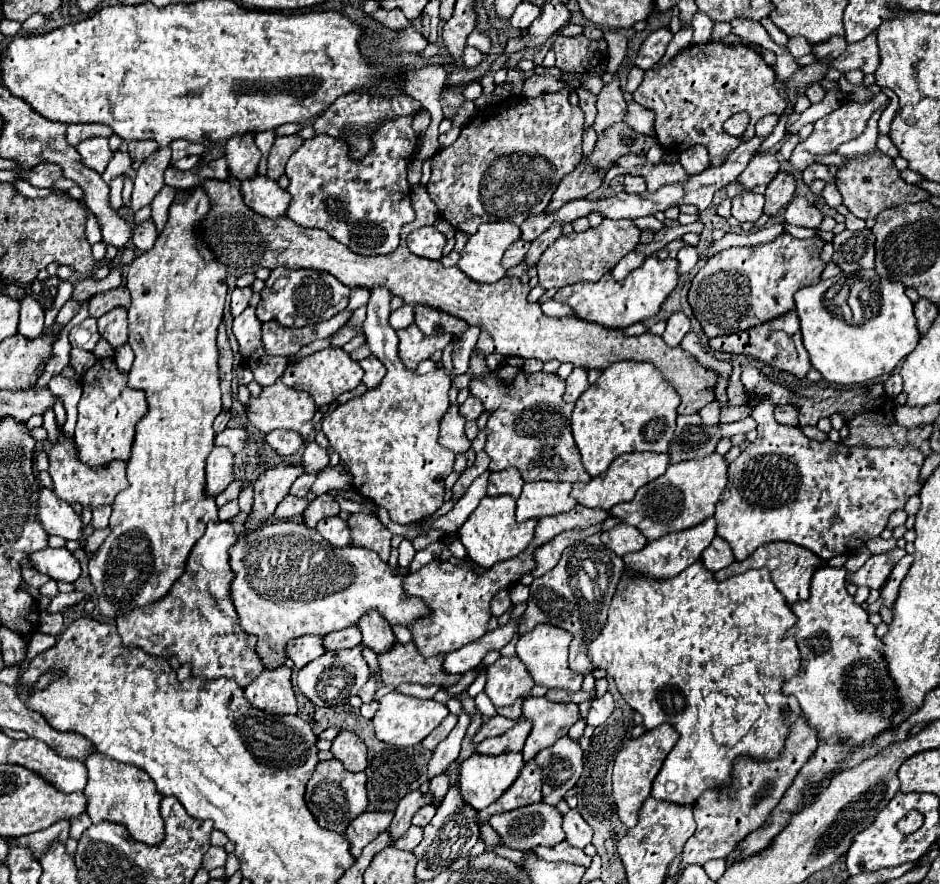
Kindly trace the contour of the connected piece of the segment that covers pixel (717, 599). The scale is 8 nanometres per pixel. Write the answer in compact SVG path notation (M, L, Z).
M696 560L690 568L682 570L678 576L672 576L670 580L664 580L662 584L654 584L654 580L634 580L634 584L618 584L618 590L616 590L612 604L610 604L610 610L608 610L608 622L602 628L600 636L590 644L590 660L598 668L604 668L608 672L608 676L614 678L616 688L622 694L622 698L636 712L640 712L644 716L646 728L654 728L654 726L668 722L680 732L680 740L670 750L670 754L666 756L658 776L654 778L654 784L652 784L652 796L654 798L658 798L658 800L662 798L662 800L678 802L678 804L694 804L694 800L704 790L730 784L730 770L732 770L732 762L734 762L736 756L748 754L748 756L754 756L754 758L760 758L760 760L774 760L774 758L780 756L780 752L784 748L784 740L788 736L788 730L794 724L794 720L798 720L798 716L800 716L798 700L792 698L792 696L784 696L784 692L782 692L784 682L788 678L796 676L798 668L800 668L800 652L794 644L794 638L784 638L786 630L794 624L796 624L796 616L794 616L794 612L790 612L788 602L784 600L784 596L774 586L768 568L748 570L744 574L738 574L738 576L732 576L732 578L718 582L714 578L714 572L706 570L702 560Z

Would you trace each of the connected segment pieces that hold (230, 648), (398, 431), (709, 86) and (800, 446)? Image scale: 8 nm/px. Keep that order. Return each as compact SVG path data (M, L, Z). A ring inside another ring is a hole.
M222 520L210 522L206 526L204 536L194 544L194 548L190 552L190 560L186 560L186 568L184 568L182 576L174 582L174 588L170 588L170 592L162 600L142 606L140 612L138 612L138 608L134 608L132 612L122 612L116 616L116 626L118 626L118 634L122 636L122 642L136 644L154 656L162 656L162 658L176 656L180 662L190 662L192 674L202 676L206 680L214 680L220 676L236 678L236 682L242 688L246 688L252 680L256 680L260 676L260 672L264 670L264 666L254 650L256 640L254 640L254 636L246 636L238 628L238 614L234 612L234 606L230 600L230 580L234 578L234 574L230 572L230 566L228 566L228 548L236 542L236 538L238 536L232 528L232 522L222 522Z
M386 288L370 290L368 300L368 316L364 320L364 336L370 344L370 350L380 362L386 362L386 376L378 388L368 390L360 398L352 398L350 402L336 406L328 416L322 420L322 432L328 436L330 446L340 454L346 464L346 470L352 474L354 490L366 496L368 500L384 506L390 514L390 520L396 524L416 524L428 516L432 516L444 502L444 480L452 472L454 466L454 452L448 448L440 448L438 444L438 424L442 414L448 410L448 390L450 390L450 376L446 370L434 370L424 376L414 374L408 370L400 356L398 356L398 336L396 330L390 326L390 298L392 294Z
M706 42L684 48L664 66L648 70L632 96L634 102L656 114L654 130L666 152L684 152L690 146L702 144L708 148L710 166L720 166L740 142L754 136L758 118L784 112L786 102L778 94L774 80L774 70L754 48L744 44L728 46L724 42ZM736 112L750 114L750 124L742 138L734 138L722 128L722 124Z
M770 399L760 404L756 404L752 408L752 418L756 420L758 436L756 442L752 442L728 468L728 486L726 490L722 492L720 496L720 506L716 506L716 522L718 522L718 536L724 538L736 560L744 560L748 558L758 546L762 544L768 544L768 542L776 542L776 540L784 540L784 542L794 542L798 546L804 546L808 550L812 550L814 554L818 554L822 560L830 560L838 554L850 554L854 548L866 544L866 540L874 538L874 536L880 536L882 530L886 528L888 524L888 518L894 510L900 510L904 508L906 500L914 494L920 492L922 488L922 482L920 482L920 468L922 468L922 462L924 462L924 454L920 450L914 450L914 446L892 446L892 448L870 448L870 446L846 446L842 442L830 442L830 440L824 440L824 442L816 442L816 440L810 440L806 438L798 426L782 426L774 420L775 405Z

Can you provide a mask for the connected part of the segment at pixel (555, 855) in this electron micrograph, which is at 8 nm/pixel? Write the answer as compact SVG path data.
M566 842L554 844L554 846L538 846L532 848L532 852L548 862L574 862L574 864L582 864L582 866L590 866L590 858L584 854L584 850L578 850Z

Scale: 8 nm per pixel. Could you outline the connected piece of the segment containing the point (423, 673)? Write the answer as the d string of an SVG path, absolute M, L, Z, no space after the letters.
M400 644L394 646L386 654L378 654L378 678L386 686L398 686L404 682L414 684L442 684L444 688L454 686L460 676L446 674L442 670L444 654L434 658L424 658L418 654L414 644Z

